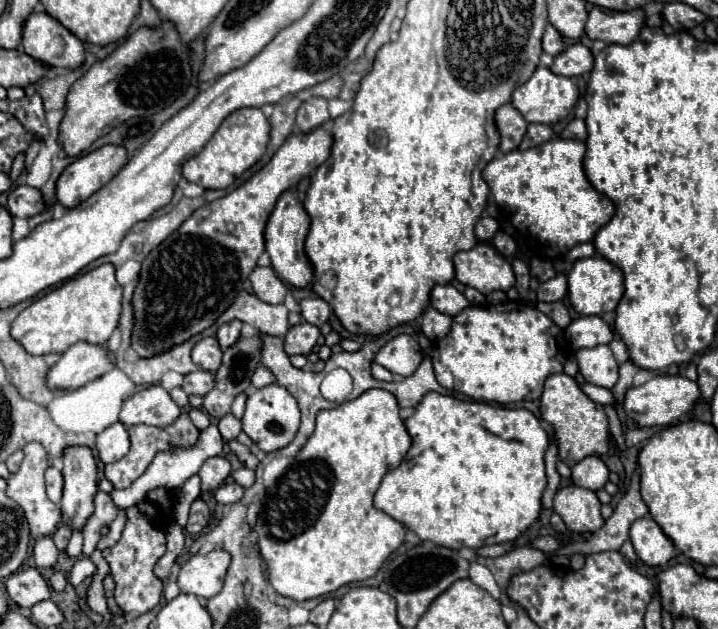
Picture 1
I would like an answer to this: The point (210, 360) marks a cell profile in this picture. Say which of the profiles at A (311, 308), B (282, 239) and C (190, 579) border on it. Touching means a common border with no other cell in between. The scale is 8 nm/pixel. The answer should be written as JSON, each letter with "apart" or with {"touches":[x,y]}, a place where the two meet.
{"A":"apart","B":"apart","C":"apart"}

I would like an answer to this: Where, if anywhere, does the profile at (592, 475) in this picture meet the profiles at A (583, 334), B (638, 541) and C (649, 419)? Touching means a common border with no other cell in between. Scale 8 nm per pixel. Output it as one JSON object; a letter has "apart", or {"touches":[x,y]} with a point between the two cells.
{"A":"apart","B":"apart","C":"apart"}

